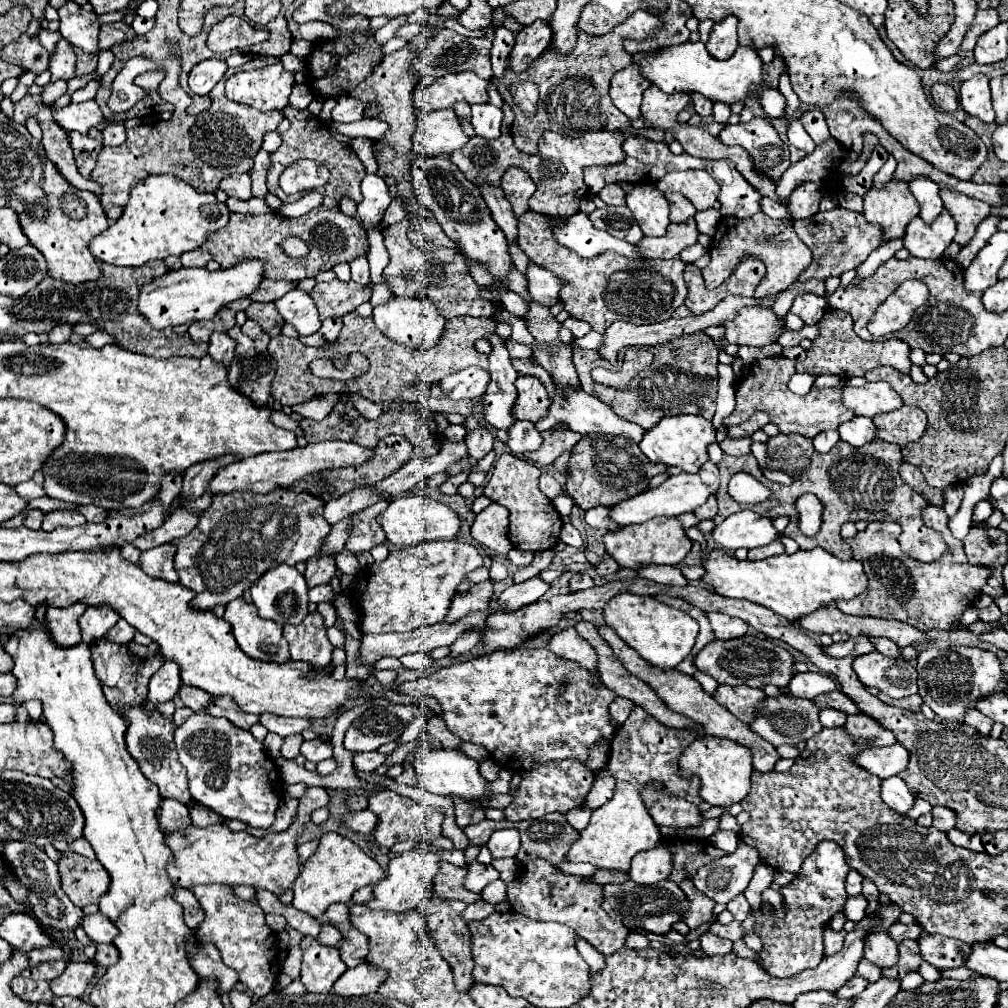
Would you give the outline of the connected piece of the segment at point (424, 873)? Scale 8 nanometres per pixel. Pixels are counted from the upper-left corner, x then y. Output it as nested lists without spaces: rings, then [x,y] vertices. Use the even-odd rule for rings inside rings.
[[[429,848],[429,852],[423,850],[409,850],[399,856],[393,856],[387,868],[385,878],[373,888],[373,900],[365,902],[371,910],[387,910],[387,912],[407,912],[415,910],[427,896],[433,894],[431,880],[435,876],[435,870],[439,868],[441,858],[437,856],[437,848]]]

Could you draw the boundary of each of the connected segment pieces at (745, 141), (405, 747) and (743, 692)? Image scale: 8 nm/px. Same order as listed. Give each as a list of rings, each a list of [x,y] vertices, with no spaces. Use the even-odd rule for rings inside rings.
[[[755,118],[745,124],[727,124],[719,140],[727,146],[741,146],[749,152],[755,170],[765,172],[771,180],[781,180],[783,172],[791,166],[789,148],[779,138],[775,128],[765,118]]]
[[[418,739],[402,744],[397,747],[394,751],[392,751],[387,760],[385,761],[385,765],[392,767],[396,764],[402,764],[403,761],[408,757],[409,753],[414,750],[414,748],[418,745]]]
[[[719,684],[715,690],[715,700],[723,704],[731,714],[735,714],[739,720],[749,724],[755,718],[757,704],[763,702],[765,692],[759,688],[747,688],[743,686],[729,686],[729,684]]]

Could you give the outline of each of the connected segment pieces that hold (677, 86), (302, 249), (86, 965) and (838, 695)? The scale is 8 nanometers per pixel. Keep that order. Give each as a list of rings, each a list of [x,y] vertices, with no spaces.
[[[685,42],[675,46],[663,46],[655,50],[653,56],[645,56],[643,52],[637,52],[631,56],[631,60],[639,68],[639,74],[643,78],[647,78],[653,86],[657,86],[667,94],[699,92],[711,102],[719,100],[719,102],[733,104],[737,100],[745,100],[747,92],[755,92],[761,88],[761,104],[765,112],[771,118],[781,118],[785,114],[785,96],[779,90],[763,84],[763,70],[761,70],[763,62],[753,48],[739,46],[729,60],[715,60],[707,52],[703,42]]]
[[[289,236],[287,240],[281,242],[281,250],[289,256],[289,258],[305,258],[309,254],[309,248],[303,244],[301,238]]]
[[[69,962],[65,972],[51,980],[51,990],[55,996],[75,996],[81,998],[87,992],[89,982],[95,976],[93,962]]]
[[[833,690],[833,692],[827,692],[827,694],[819,694],[811,700],[819,710],[825,710],[825,708],[833,708],[833,710],[841,710],[845,714],[855,714],[859,712],[855,708],[855,704],[851,704],[851,700],[847,700],[847,696],[843,696],[843,692],[839,690]]]

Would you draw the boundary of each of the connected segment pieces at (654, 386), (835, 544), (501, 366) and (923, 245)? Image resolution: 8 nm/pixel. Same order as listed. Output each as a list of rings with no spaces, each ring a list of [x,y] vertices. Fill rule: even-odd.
[[[695,332],[659,346],[649,346],[647,350],[653,354],[653,364],[639,372],[623,390],[617,390],[611,386],[597,384],[591,378],[591,370],[597,366],[597,352],[575,346],[573,364],[577,368],[581,388],[587,394],[593,394],[601,402],[605,402],[619,418],[635,422],[643,430],[653,428],[663,416],[673,414],[701,414],[703,418],[711,420],[711,416],[715,414],[717,364],[719,364],[715,342],[705,332]]]
[[[873,438],[871,442],[863,444],[861,448],[853,448],[847,442],[837,442],[827,454],[821,452],[813,452],[811,456],[811,464],[807,466],[807,470],[803,470],[799,476],[793,478],[793,484],[783,486],[777,482],[771,482],[763,476],[761,468],[757,466],[757,462],[747,462],[745,456],[727,456],[723,454],[721,460],[717,462],[717,468],[721,472],[721,486],[717,490],[717,500],[719,500],[719,512],[713,518],[715,524],[721,524],[725,520],[725,506],[731,506],[733,500],[727,492],[727,484],[731,480],[733,474],[737,472],[747,472],[751,474],[755,480],[763,482],[769,490],[771,496],[769,500],[751,506],[751,510],[759,512],[761,516],[767,518],[775,518],[781,514],[789,516],[789,524],[785,528],[785,536],[793,538],[801,550],[809,550],[809,548],[823,548],[829,554],[837,556],[839,560],[851,560],[851,548],[849,544],[845,544],[845,540],[839,538],[839,528],[841,524],[853,520],[895,520],[902,527],[902,534],[898,540],[902,551],[909,554],[911,558],[919,560],[919,562],[931,562],[937,560],[939,556],[945,554],[945,542],[941,536],[927,528],[921,520],[921,510],[927,506],[927,502],[923,500],[923,496],[919,496],[917,492],[913,492],[911,488],[907,488],[907,484],[901,480],[899,476],[899,464],[903,462],[901,458],[901,448],[895,444],[889,444],[885,440]],[[803,494],[815,494],[819,498],[819,502],[823,504],[823,516],[821,516],[821,528],[817,532],[817,536],[805,536],[799,530],[799,512],[795,510],[795,502],[797,498],[801,498]]]
[[[497,332],[485,334],[485,340],[489,340],[493,350],[487,356],[491,382],[483,396],[483,420],[493,428],[507,430],[515,422],[511,420],[511,404],[515,404],[515,378],[519,374],[511,366],[505,340]]]
[[[943,210],[943,214],[933,224],[923,224],[915,218],[905,230],[903,246],[915,258],[939,258],[943,250],[951,244],[955,236],[955,220]]]

